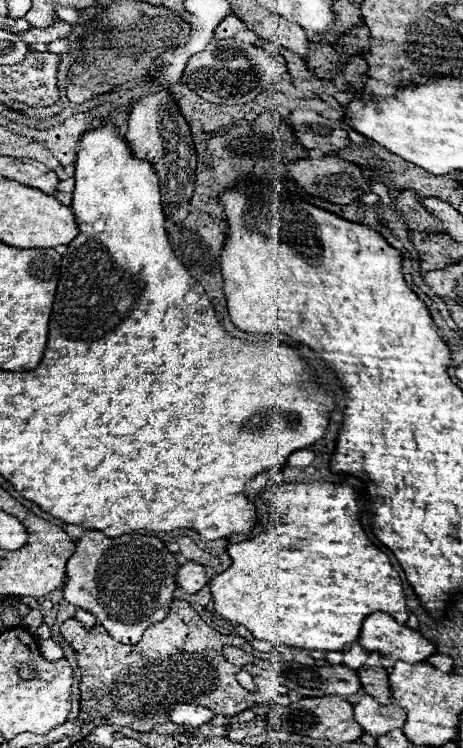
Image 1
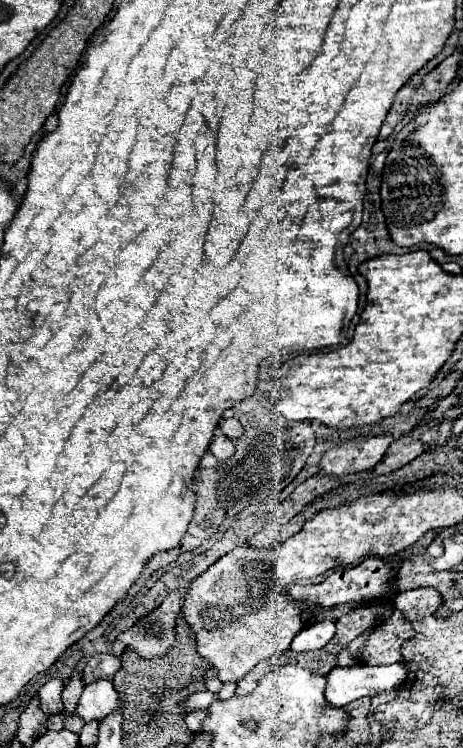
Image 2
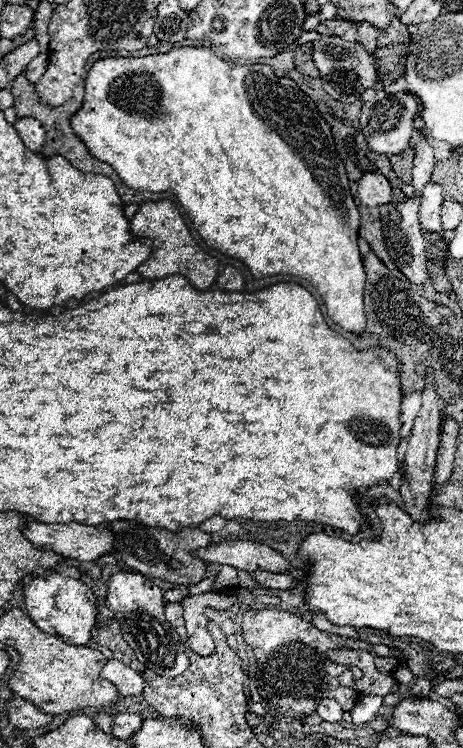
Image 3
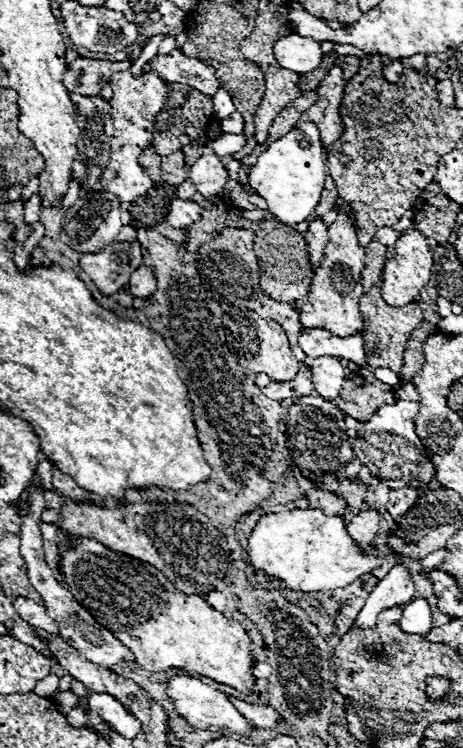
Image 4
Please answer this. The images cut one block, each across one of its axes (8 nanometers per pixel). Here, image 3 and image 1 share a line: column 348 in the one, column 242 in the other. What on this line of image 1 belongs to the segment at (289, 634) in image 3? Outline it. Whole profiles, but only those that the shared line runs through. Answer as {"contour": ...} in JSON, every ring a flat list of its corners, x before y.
{"contour":[[174,598,168,616,152,624,140,642,122,644,116,642,102,626,96,626,82,640,82,628,75,618,68,618,60,626,64,642,70,646,80,668,80,714,74,720,80,720,80,726,90,718,108,718,116,726,126,726,136,732,150,732,154,724,162,724,164,708,176,702,188,702,204,706,222,716,234,716,244,712,252,704,270,704,280,696,270,696,270,692,252,694,244,690,236,674,242,670,224,660,224,646,244,648,244,638,240,636,222,636,220,632,208,628,200,616,190,608,188,602]]}

